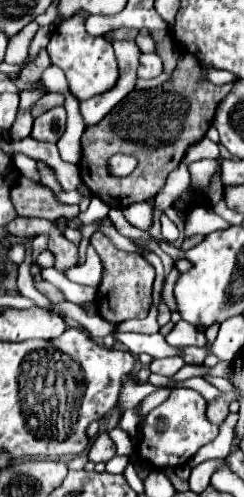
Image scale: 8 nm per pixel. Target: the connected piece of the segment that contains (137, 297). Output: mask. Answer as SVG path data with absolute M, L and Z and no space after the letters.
M99 232L95 234L95 244L99 246L95 248L95 252L101 256L101 262L105 266L105 276L95 298L99 316L111 324L121 324L131 318L145 318L151 308L151 286L155 278L155 268L141 254L129 254L119 248L103 248L107 240L101 238Z

